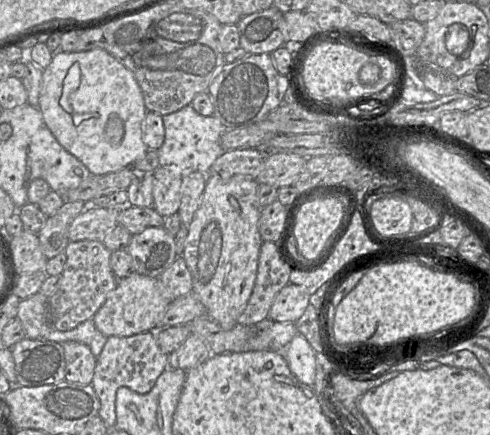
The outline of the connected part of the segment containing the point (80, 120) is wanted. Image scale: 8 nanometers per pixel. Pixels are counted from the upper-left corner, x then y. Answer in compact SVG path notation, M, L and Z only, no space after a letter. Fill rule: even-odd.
M104 49L73 52L59 50L54 53L50 64L42 72L38 109L58 142L93 175L117 172L143 158L149 150L143 141L144 120L148 111L142 90L134 74Z

